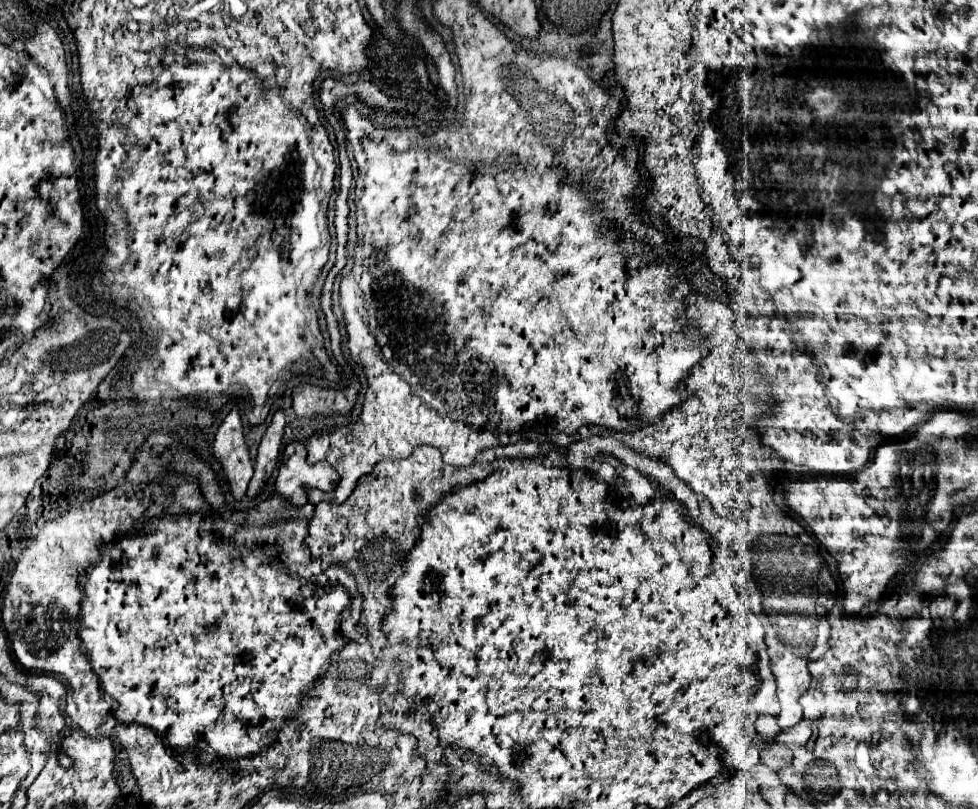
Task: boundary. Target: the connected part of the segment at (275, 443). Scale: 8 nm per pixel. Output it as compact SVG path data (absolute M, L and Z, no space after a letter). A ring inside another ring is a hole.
M277 410L273 414L273 420L259 444L259 450L257 450L257 458L255 458L255 466L253 466L255 472L253 472L253 478L251 478L247 494L245 494L251 500L267 486L267 480L271 478L271 472L279 458L283 430L285 430L285 414L283 414L283 410Z

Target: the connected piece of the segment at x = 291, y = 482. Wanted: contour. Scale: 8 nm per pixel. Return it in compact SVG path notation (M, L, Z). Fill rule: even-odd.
M291 442L283 452L283 464L275 480L275 492L293 506L307 504L307 489L331 492L337 486L337 472L325 461L310 465L305 462L307 450L301 442Z

